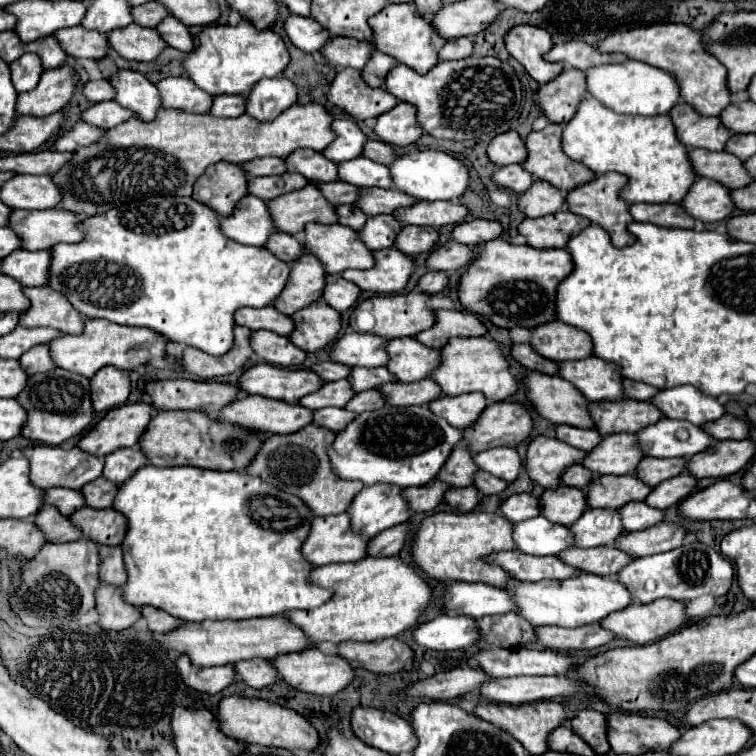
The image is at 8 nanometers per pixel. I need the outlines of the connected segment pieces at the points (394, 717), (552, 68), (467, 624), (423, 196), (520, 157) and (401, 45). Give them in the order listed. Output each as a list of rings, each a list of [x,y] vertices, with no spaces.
[[[357,707],[351,713],[351,727],[363,743],[389,755],[411,753],[417,745],[417,737],[411,725],[393,711]]]
[[[517,25],[507,33],[505,45],[511,57],[515,57],[539,85],[549,83],[565,69],[563,63],[549,63],[543,59],[543,55],[553,47],[551,35],[545,29]]]
[[[439,615],[413,631],[419,645],[433,651],[457,651],[477,645],[481,639],[477,621],[467,615]]]
[[[419,151],[401,155],[391,167],[391,175],[395,181],[395,187],[399,191],[405,191],[407,195],[419,199],[419,201],[457,201],[463,197],[463,193],[469,189],[469,169],[457,161],[453,155],[443,151]]]
[[[507,131],[507,133],[497,135],[489,143],[487,155],[495,165],[503,167],[503,165],[511,165],[511,163],[523,163],[527,159],[529,151],[525,147],[525,141],[515,131]]]
[[[391,3],[385,7],[385,11],[379,11],[377,15],[373,15],[369,19],[369,25],[373,29],[375,35],[375,49],[383,51],[391,57],[395,57],[399,63],[409,65],[411,69],[415,69],[417,73],[425,75],[431,67],[437,65],[437,55],[441,51],[441,47],[447,43],[441,35],[437,35],[437,29],[433,29],[431,21],[417,15],[417,7],[413,7],[413,3]]]

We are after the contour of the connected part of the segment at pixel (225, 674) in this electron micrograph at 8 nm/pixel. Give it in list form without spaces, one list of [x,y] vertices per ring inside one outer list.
[[[179,655],[177,669],[181,671],[183,681],[197,691],[203,693],[219,693],[225,687],[229,687],[235,681],[235,667],[223,665],[223,667],[193,667],[185,655]]]

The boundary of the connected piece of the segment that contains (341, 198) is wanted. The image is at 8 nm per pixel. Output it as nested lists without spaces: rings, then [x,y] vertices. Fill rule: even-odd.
[[[337,181],[337,183],[315,183],[321,193],[331,199],[335,205],[343,205],[343,203],[355,203],[355,199],[359,199],[359,191],[361,187],[355,187],[355,185],[349,185],[345,181]]]

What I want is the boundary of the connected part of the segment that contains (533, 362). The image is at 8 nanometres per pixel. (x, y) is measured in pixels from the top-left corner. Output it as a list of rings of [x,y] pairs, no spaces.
[[[523,343],[523,345],[515,345],[511,355],[525,367],[533,369],[533,371],[539,371],[539,373],[545,373],[545,375],[559,375],[559,363],[551,361],[551,359],[545,359],[543,355],[539,355],[531,345]]]

